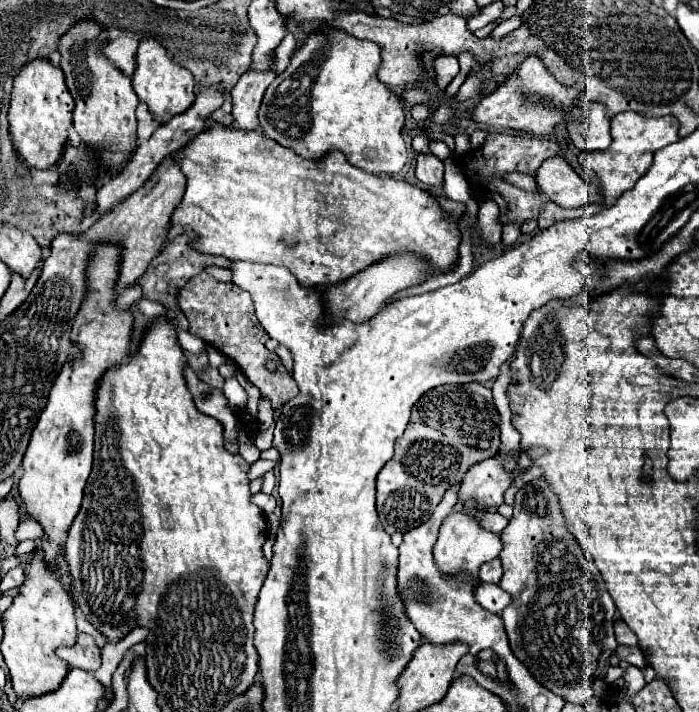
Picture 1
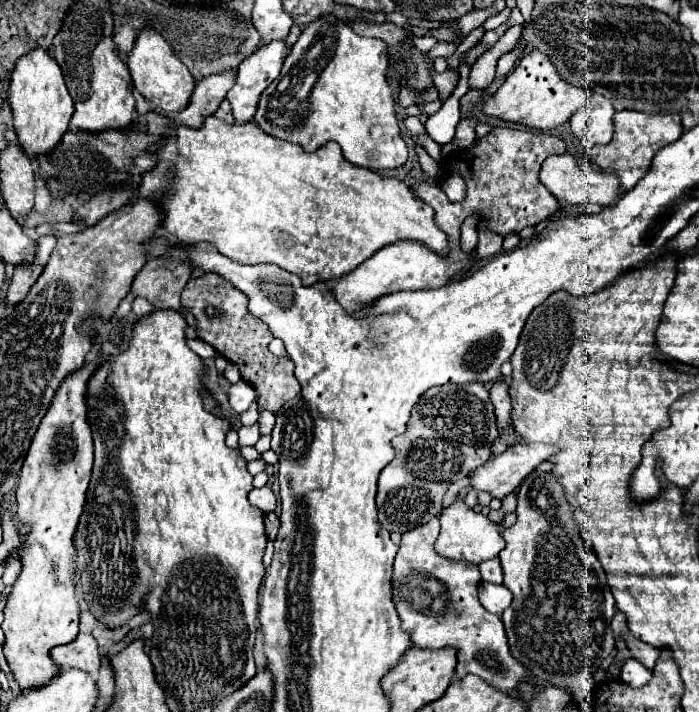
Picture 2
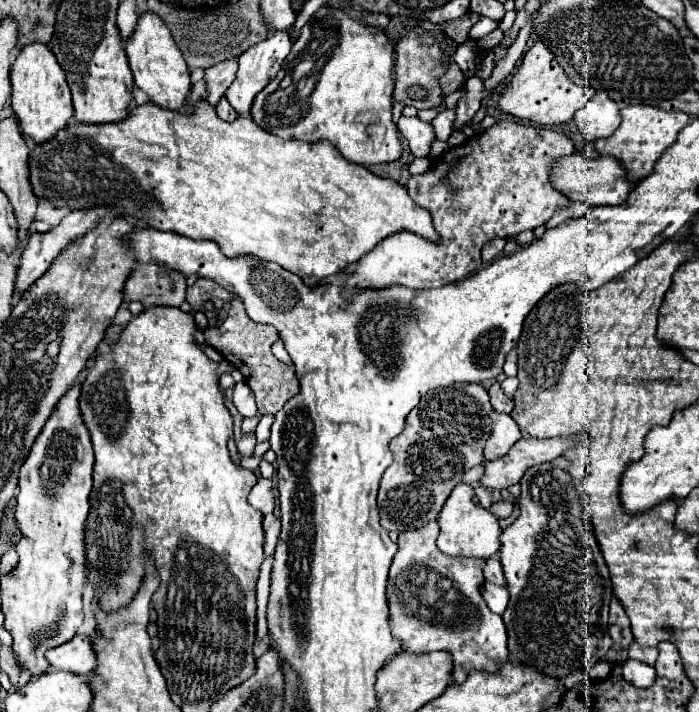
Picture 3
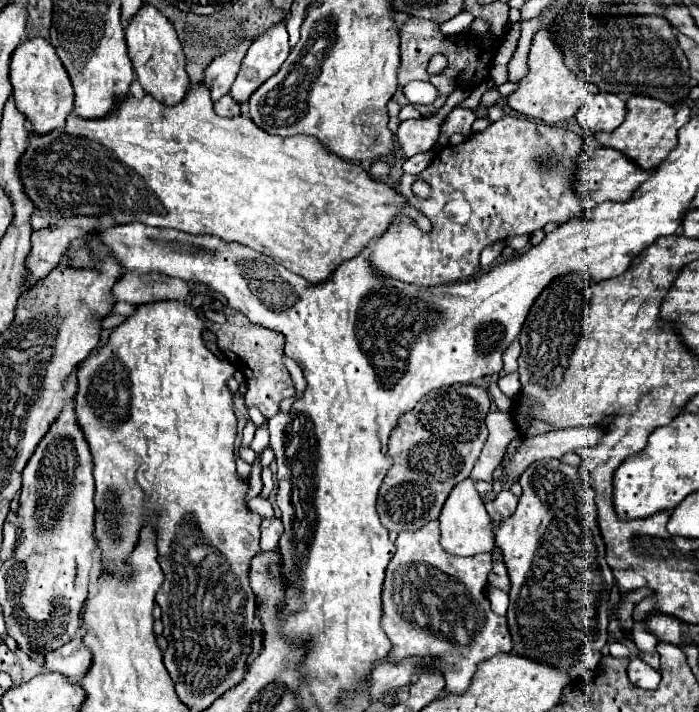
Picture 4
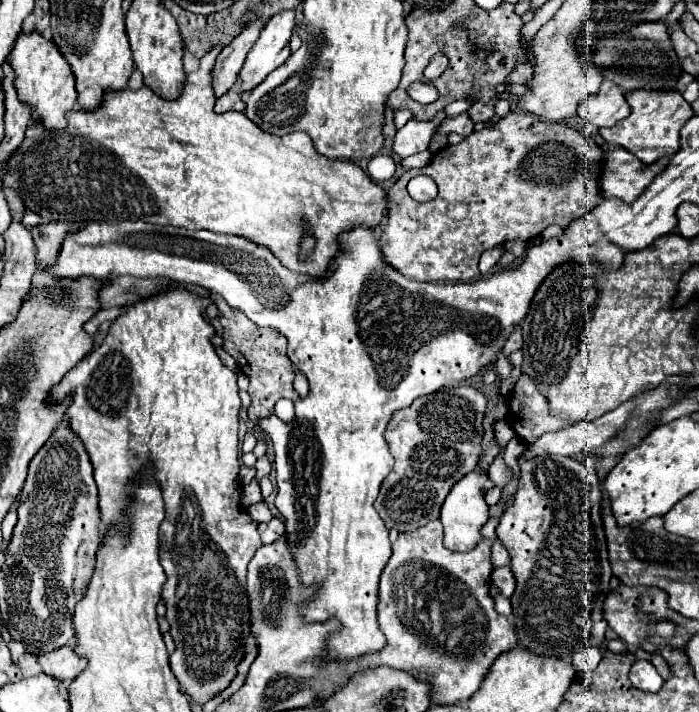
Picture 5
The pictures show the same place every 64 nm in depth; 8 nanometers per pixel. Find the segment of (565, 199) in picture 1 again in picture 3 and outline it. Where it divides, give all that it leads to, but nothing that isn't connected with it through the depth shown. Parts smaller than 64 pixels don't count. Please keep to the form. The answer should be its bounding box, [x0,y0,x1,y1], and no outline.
[552,152,634,206]

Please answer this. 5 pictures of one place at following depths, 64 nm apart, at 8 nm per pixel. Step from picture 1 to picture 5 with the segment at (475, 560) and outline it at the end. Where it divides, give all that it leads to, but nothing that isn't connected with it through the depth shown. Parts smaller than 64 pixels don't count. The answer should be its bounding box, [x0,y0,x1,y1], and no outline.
[440,468,494,552]

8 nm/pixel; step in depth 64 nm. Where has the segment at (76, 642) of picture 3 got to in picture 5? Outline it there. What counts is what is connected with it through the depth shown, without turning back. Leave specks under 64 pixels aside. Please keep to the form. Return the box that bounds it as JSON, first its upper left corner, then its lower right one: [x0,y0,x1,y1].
[38,646,86,684]

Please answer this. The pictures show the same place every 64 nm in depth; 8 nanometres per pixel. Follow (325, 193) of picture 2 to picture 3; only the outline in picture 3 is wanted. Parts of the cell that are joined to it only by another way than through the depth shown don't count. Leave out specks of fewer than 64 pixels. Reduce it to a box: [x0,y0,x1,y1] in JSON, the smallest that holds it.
[28,100,436,286]

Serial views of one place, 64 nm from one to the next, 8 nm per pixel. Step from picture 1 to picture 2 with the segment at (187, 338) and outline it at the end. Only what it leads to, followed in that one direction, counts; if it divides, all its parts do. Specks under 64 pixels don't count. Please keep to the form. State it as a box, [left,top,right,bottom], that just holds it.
[188,338,216,360]

